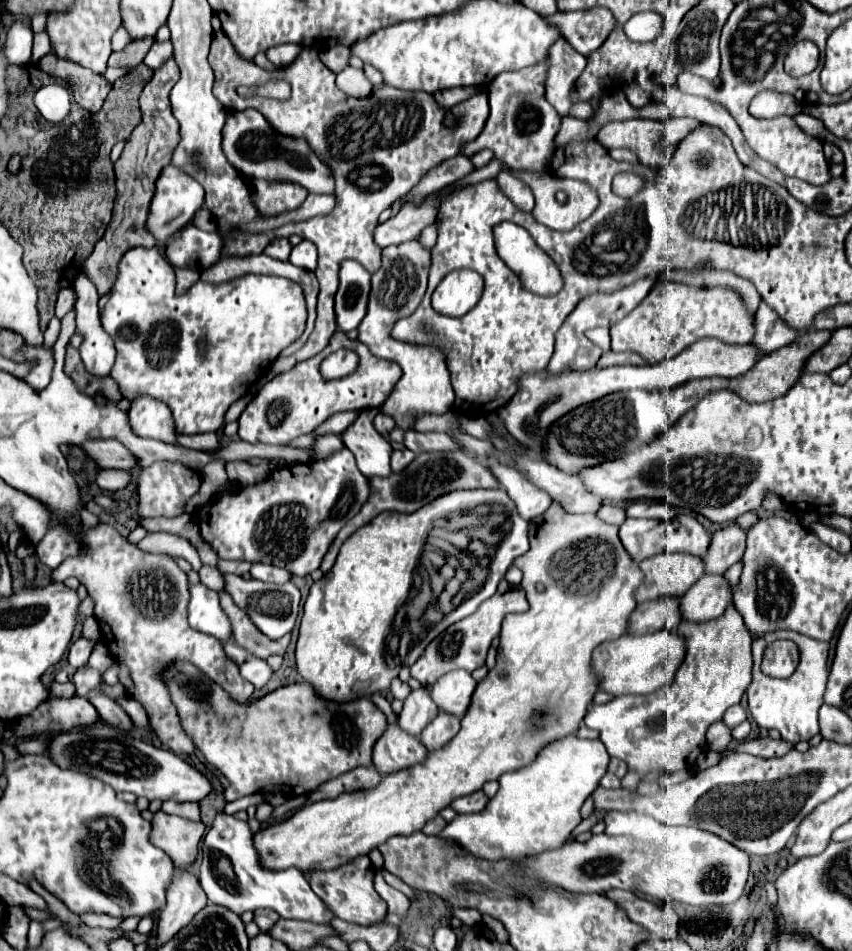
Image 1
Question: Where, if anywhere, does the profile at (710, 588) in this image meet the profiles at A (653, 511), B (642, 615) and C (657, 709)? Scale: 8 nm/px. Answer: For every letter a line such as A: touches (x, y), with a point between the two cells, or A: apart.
A: apart
B: touches (679, 610)
C: touches (709, 619)

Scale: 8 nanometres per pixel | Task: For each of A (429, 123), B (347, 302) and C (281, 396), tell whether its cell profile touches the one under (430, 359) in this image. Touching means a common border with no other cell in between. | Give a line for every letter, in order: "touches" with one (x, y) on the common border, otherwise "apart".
A: touches (380, 262)
B: touches (367, 302)
C: touches (385, 360)

